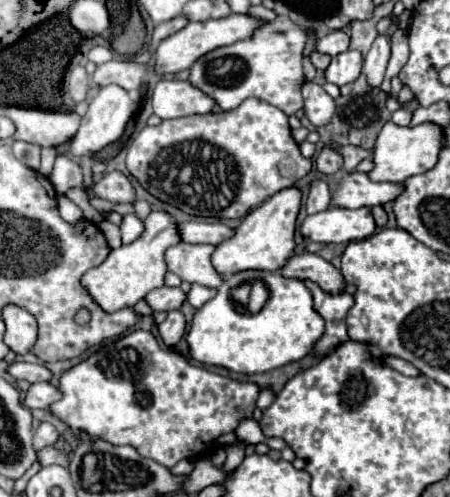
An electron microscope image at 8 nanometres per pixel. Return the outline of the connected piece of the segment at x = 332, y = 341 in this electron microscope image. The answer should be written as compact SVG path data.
M305 279L303 281L313 299L315 299L315 309L321 313L321 317L325 319L325 335L317 341L315 345L315 353L317 355L327 355L333 347L337 347L339 343L347 341L347 325L345 325L345 317L347 317L347 311L353 307L355 299L353 295L349 293L341 293L341 295L329 295L329 293L323 293L319 289L319 285L315 285L313 281Z

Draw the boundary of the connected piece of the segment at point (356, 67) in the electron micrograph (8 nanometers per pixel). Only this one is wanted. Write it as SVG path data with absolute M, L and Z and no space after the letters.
M349 49L331 59L331 65L325 69L325 77L329 83L335 83L341 87L357 81L357 77L361 75L361 65L363 65L361 53Z

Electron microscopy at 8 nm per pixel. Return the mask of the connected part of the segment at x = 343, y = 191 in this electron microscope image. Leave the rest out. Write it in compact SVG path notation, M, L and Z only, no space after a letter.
M349 173L335 189L333 203L347 209L375 207L395 201L403 193L403 183L375 183L367 173Z

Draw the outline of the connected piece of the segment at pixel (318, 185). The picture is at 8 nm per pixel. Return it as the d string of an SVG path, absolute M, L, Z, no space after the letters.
M313 181L309 197L307 197L307 213L313 215L313 213L325 211L329 207L331 207L331 193L329 193L327 183L325 181Z

